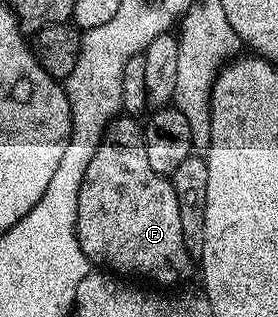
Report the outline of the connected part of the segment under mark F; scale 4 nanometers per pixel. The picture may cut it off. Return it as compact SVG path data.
M120 115L107 123L101 143L97 147L97 151L93 151L93 159L89 159L89 167L85 167L85 177L77 195L75 234L79 240L81 251L87 256L87 260L96 266L106 267L115 275L127 275L123 273L131 272L135 277L144 277L145 280L156 281L159 285L175 285L191 269L191 253L187 250L189 238L183 233L183 228L181 227L181 211L179 210L177 195L173 191L170 180L160 175L157 171L153 171L153 166L149 164L149 155L145 155L145 147L147 145L143 142L144 130L141 128L140 122L138 125L135 121L138 120L134 116Z

